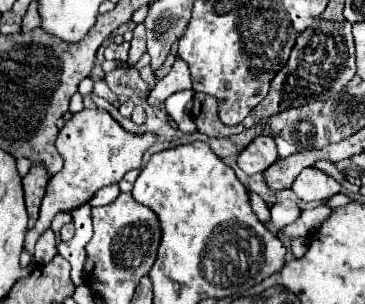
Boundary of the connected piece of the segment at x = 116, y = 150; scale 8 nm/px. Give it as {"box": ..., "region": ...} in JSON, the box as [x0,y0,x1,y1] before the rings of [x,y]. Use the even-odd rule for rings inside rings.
{"box":[24,108,158,262],"region":[[[94,108],[94,110],[82,110],[82,112],[74,114],[64,124],[64,128],[60,130],[60,134],[56,138],[56,148],[64,158],[64,168],[50,178],[46,196],[40,206],[40,216],[38,216],[34,228],[30,228],[26,232],[24,248],[32,256],[32,262],[34,262],[34,246],[38,242],[38,238],[50,228],[50,224],[58,212],[70,212],[70,210],[86,204],[102,186],[118,184],[128,170],[142,166],[144,152],[156,142],[158,142],[158,134],[154,134],[154,132],[132,134],[132,132],[124,130],[106,110]]]}

